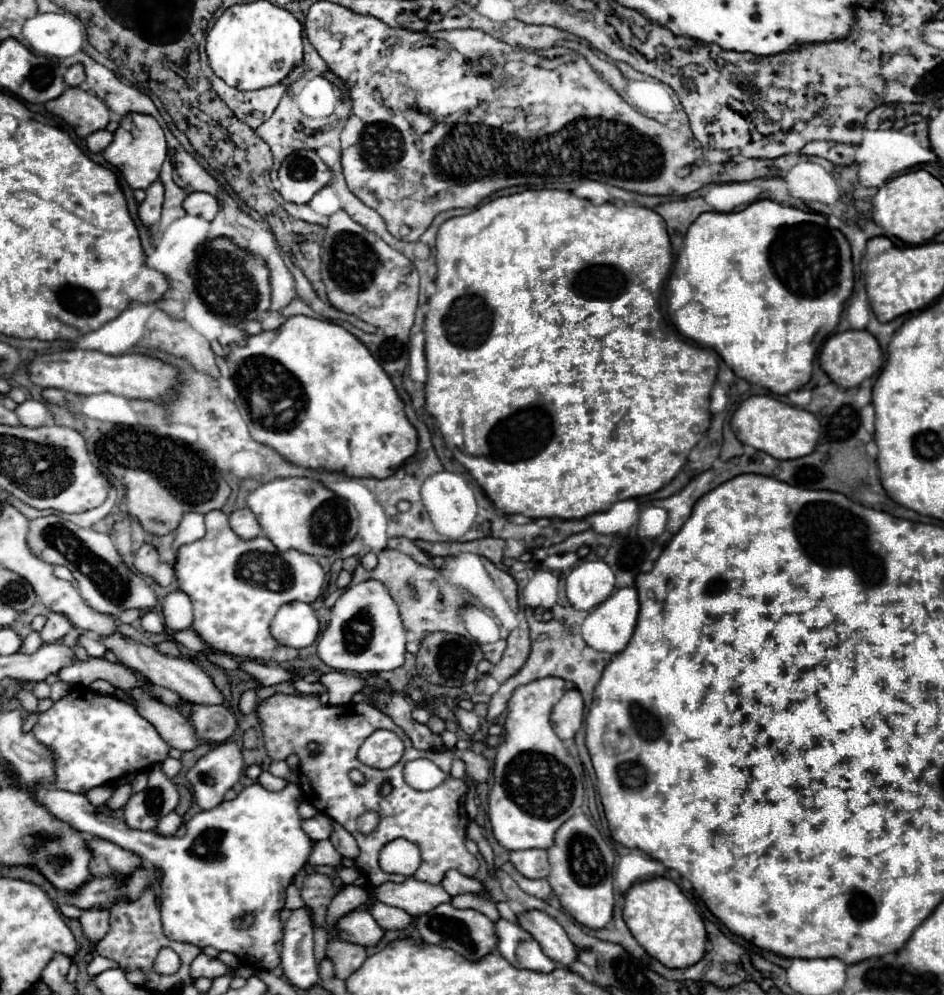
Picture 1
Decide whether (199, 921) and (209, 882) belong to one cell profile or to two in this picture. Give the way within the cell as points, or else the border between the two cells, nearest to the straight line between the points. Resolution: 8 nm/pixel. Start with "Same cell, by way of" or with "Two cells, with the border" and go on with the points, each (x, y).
Same cell, by way of (204, 927), (222, 908)

